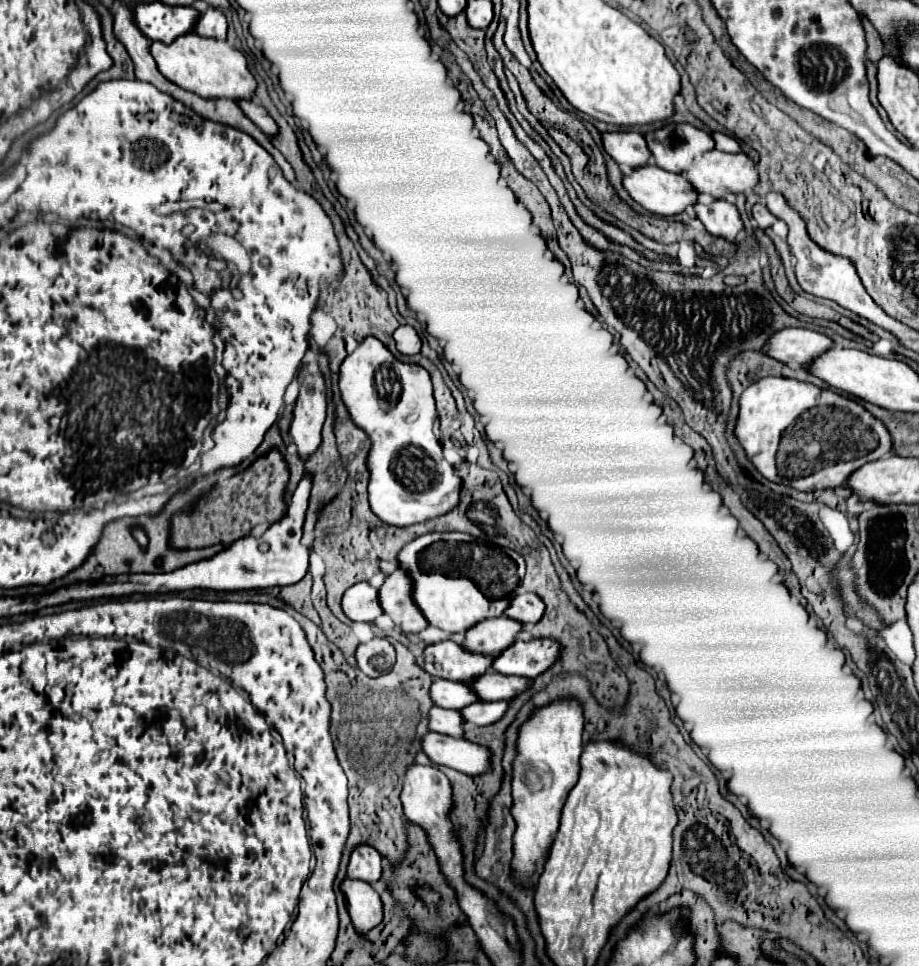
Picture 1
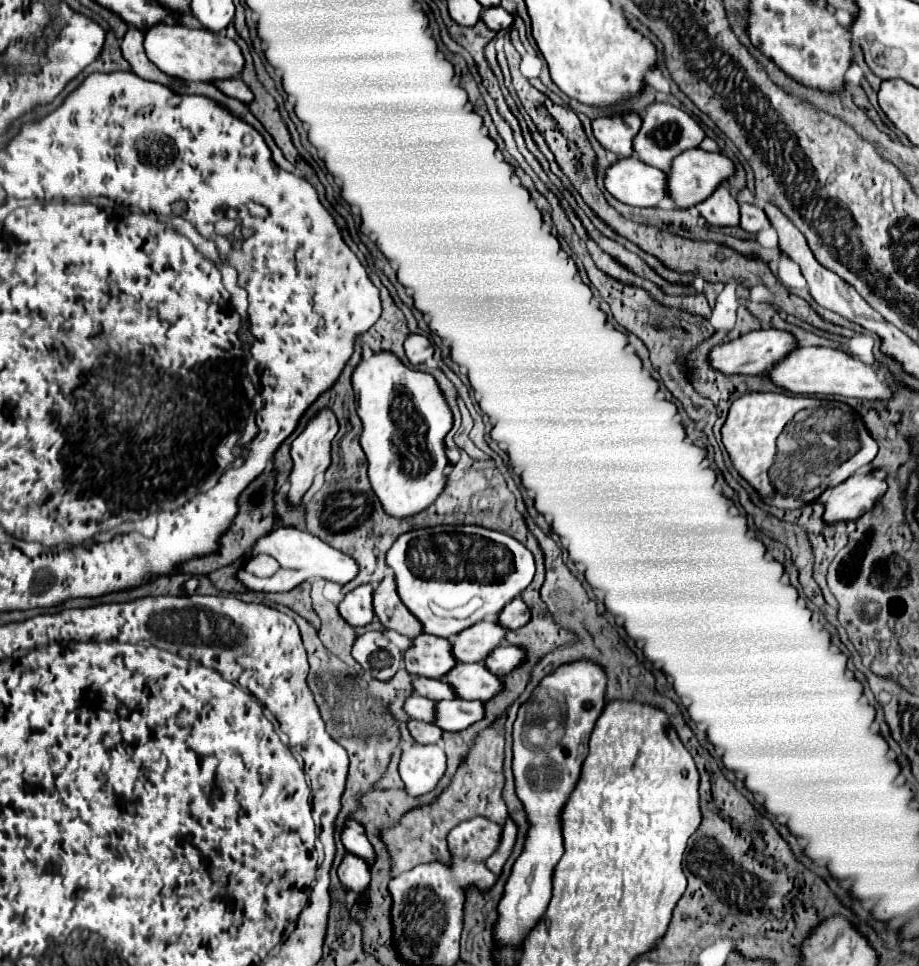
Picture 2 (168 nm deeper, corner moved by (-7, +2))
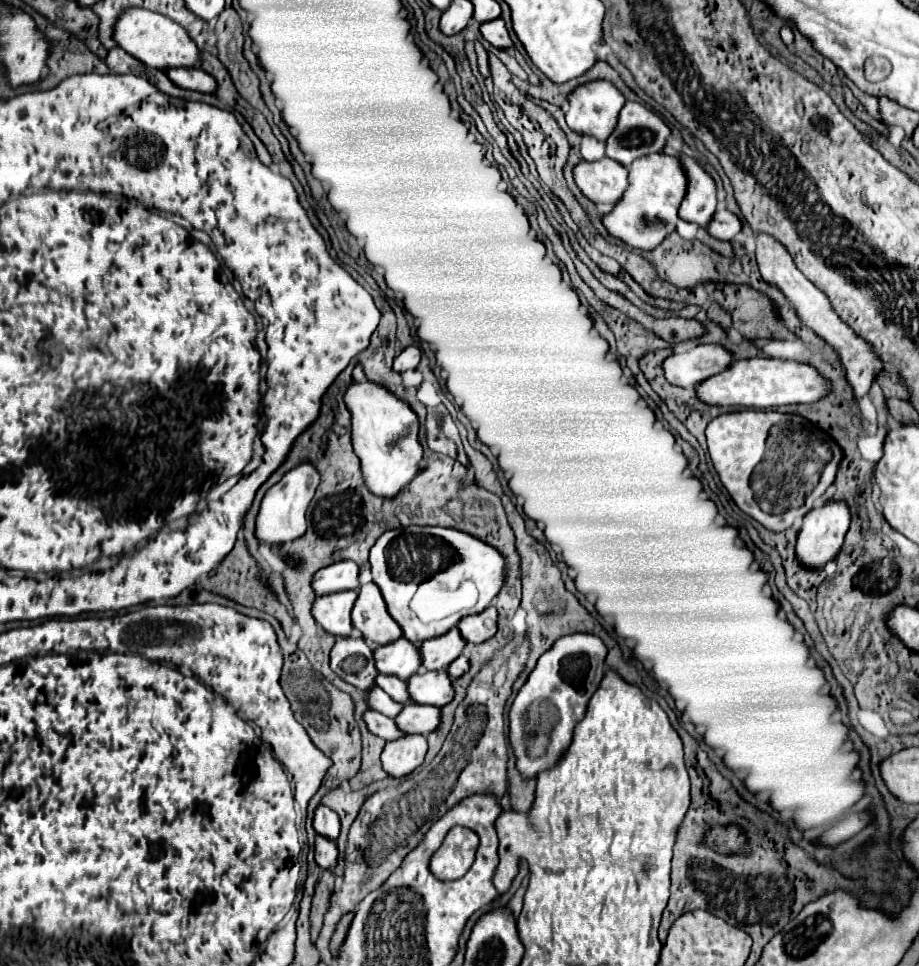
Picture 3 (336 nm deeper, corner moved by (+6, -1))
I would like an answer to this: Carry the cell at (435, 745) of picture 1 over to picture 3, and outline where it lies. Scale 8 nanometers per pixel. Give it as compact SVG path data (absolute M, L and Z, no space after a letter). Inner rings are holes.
M368 709L368 711L364 711L362 719L364 719L368 731L372 731L372 735L378 735L378 737L382 737L386 741L392 741L392 739L398 739L398 737L404 735L390 717L386 717L386 715L378 713L378 711Z

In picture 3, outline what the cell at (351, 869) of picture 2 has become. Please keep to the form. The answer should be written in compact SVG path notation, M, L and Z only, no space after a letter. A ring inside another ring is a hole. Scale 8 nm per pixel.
M316 835L316 841L314 841L314 859L316 859L316 863L322 869L328 869L338 859L336 843L330 841L330 839L324 839L322 835Z

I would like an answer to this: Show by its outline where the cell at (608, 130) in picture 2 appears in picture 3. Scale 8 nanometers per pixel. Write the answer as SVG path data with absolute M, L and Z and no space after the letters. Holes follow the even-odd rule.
M590 81L578 85L568 95L570 107L566 123L576 133L586 133L598 141L606 141L624 103L624 95L610 81Z

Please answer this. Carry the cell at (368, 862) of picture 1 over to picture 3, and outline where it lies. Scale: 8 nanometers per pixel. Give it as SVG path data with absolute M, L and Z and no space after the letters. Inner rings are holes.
M322 805L316 807L312 825L314 825L318 835L324 835L324 837L328 837L332 841L336 841L336 837L340 833L340 819L338 819L338 815L332 809L322 807Z

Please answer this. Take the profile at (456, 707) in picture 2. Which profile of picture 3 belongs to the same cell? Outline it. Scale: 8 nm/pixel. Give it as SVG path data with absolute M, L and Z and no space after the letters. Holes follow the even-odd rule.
M404 703L404 709L394 719L396 727L406 733L432 733L440 723L440 709L418 703Z

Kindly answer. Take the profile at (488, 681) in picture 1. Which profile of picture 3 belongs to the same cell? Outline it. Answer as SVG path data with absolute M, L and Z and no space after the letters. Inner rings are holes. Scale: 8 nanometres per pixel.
M436 671L412 675L412 679L408 681L408 693L412 695L414 703L434 705L434 707L442 707L454 697L452 679L446 673L436 673Z

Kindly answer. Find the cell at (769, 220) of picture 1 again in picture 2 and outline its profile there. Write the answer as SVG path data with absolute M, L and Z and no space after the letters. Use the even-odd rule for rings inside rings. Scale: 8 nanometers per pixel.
M743 204L741 206L741 222L739 226L747 232L759 232L759 230L765 230L769 228L769 218L765 216L763 208L755 206L755 204Z

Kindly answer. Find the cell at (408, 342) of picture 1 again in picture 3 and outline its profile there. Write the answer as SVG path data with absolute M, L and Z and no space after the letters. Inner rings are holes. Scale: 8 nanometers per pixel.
M410 345L410 347L404 347L400 355L396 355L394 359L394 371L396 373L402 373L402 371L408 371L408 369L416 369L418 363L420 363L420 349Z

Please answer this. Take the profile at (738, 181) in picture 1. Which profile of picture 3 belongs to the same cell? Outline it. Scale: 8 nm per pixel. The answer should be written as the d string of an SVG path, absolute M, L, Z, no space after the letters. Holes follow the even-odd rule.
M662 153L644 155L630 165L628 187L622 199L616 201L614 209L602 217L608 235L620 239L632 249L652 251L670 233L674 233L678 223L678 207L686 193L686 175L678 157L668 157Z

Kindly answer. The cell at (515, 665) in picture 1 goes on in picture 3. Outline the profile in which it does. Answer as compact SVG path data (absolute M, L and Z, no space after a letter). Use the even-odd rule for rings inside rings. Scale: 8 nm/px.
M464 655L456 657L456 659L454 659L454 661L448 665L448 669L446 669L446 673L450 675L450 679L462 677L466 671L468 671L468 659L466 659Z

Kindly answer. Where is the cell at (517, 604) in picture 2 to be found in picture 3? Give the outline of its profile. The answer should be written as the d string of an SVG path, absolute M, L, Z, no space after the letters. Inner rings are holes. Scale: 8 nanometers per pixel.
M488 605L488 609L482 611L480 615L470 615L468 619L460 619L458 629L462 639L468 643L484 643L496 633L496 619L498 613L492 605Z

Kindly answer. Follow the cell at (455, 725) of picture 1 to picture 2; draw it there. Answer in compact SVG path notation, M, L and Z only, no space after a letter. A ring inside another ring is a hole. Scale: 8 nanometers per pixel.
M413 694L407 702L405 702L405 712L415 718L415 720L421 720L421 722L429 722L429 724L435 724L437 720L437 702L435 700L425 700L423 696L417 696Z

